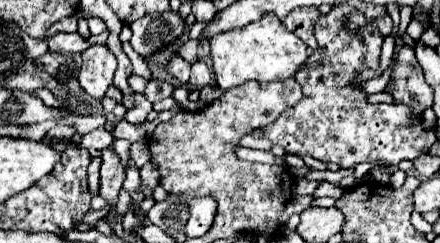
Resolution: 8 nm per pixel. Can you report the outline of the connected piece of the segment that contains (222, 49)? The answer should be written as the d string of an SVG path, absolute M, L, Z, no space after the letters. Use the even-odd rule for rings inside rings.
M263 16L261 20L247 24L245 28L233 28L229 32L217 34L209 42L217 86L223 92L249 80L271 82L293 78L307 60L307 46L301 42L301 38L289 32L283 22L277 20L277 16Z

